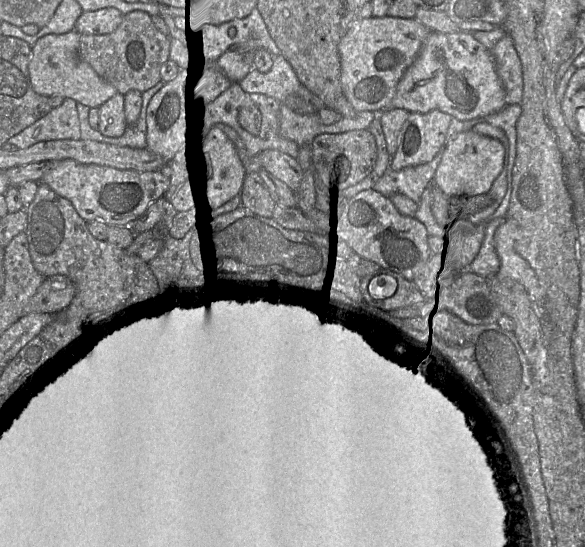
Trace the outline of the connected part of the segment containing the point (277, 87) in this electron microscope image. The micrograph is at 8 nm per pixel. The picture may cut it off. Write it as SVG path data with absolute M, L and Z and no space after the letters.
M278 55L274 57L268 72L261 73L253 69L240 82L240 86L247 93L263 94L280 102L297 92L301 83L291 65L282 55Z

